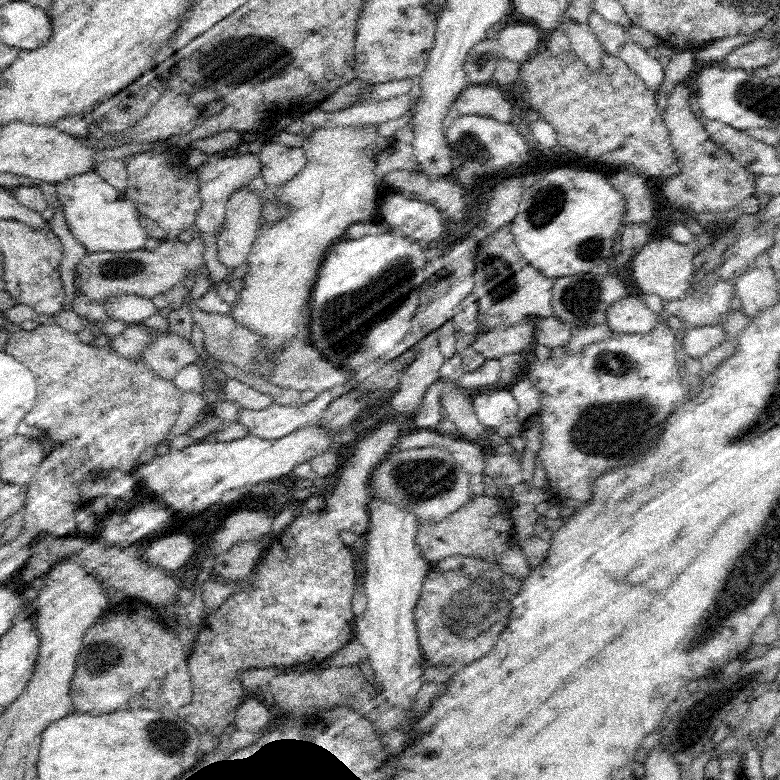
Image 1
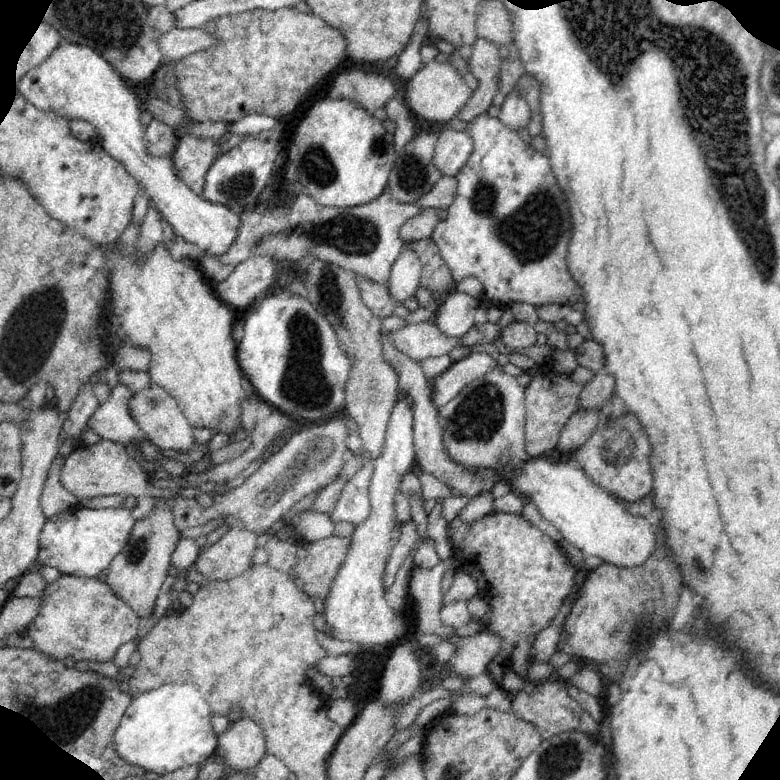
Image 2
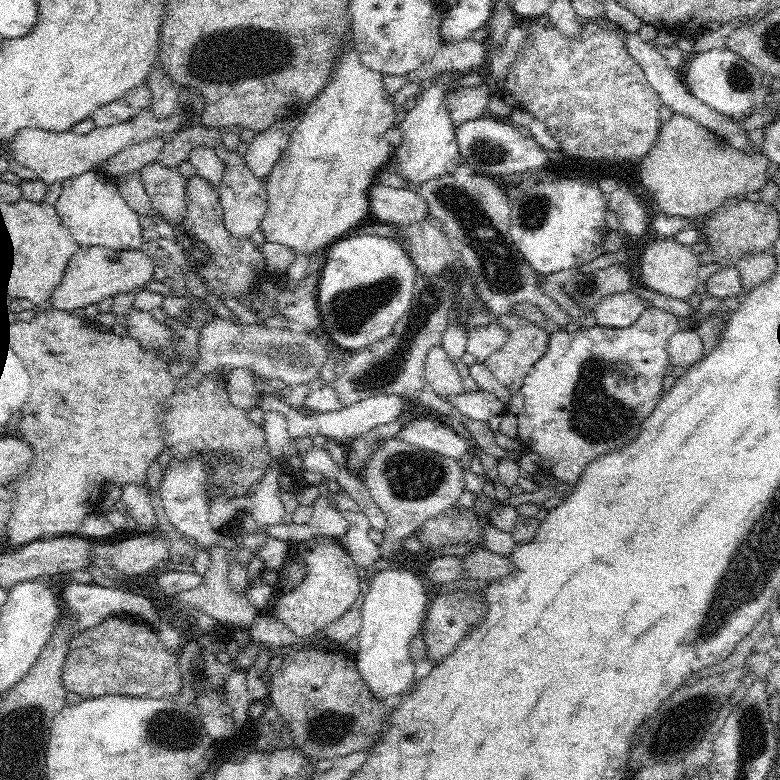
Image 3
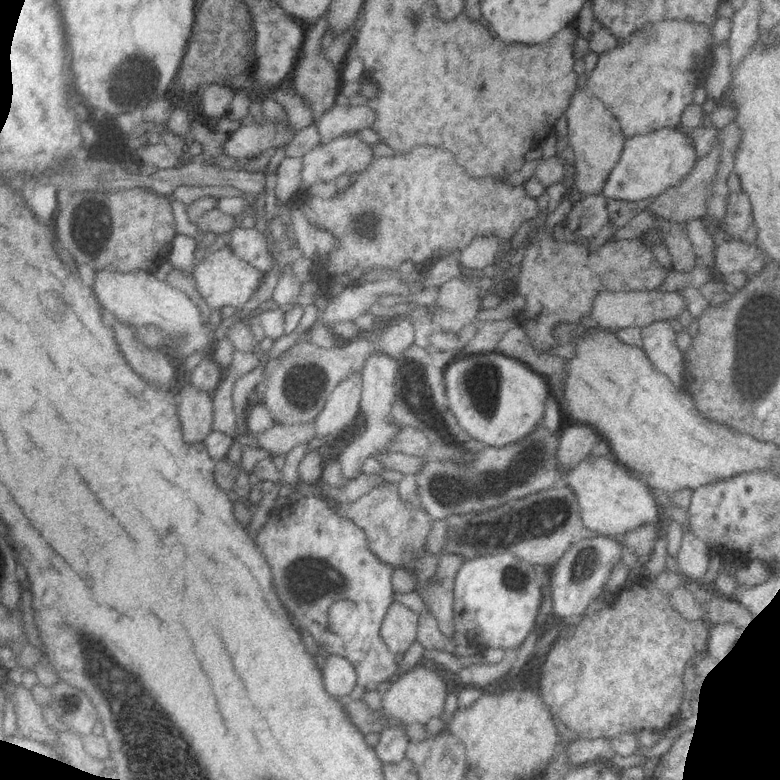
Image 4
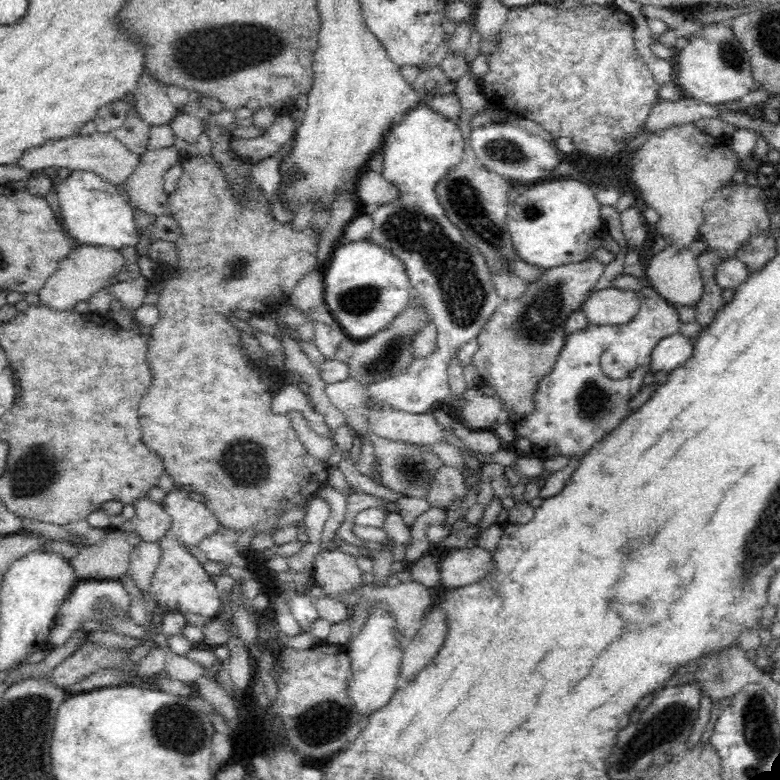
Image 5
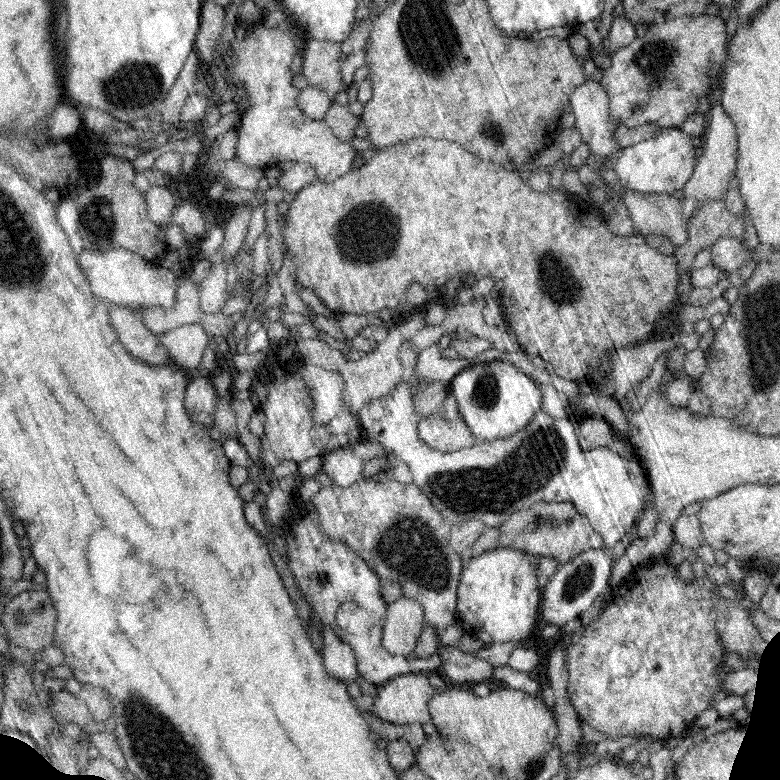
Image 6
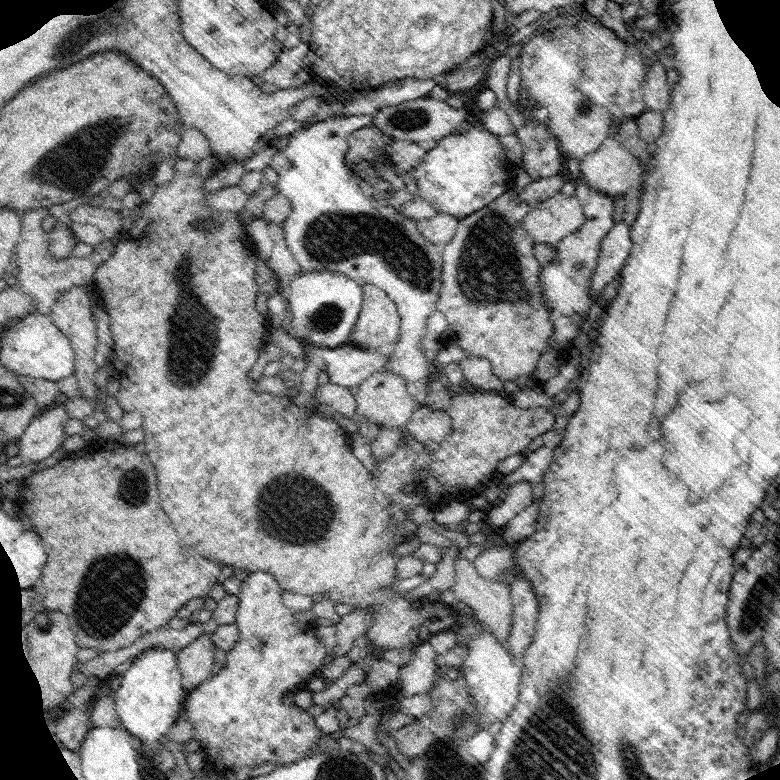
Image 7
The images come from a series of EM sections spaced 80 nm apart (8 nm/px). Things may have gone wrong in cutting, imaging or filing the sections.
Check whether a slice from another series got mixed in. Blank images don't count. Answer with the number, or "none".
none

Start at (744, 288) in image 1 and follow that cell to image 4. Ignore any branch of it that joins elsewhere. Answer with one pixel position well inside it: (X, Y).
(400, 778)

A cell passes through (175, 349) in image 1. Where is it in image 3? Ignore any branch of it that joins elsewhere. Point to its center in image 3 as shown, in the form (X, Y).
(141, 325)

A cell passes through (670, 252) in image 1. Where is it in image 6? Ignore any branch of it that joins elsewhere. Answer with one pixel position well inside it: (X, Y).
(402, 700)

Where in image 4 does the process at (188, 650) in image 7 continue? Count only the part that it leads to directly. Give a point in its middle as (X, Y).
(318, 81)

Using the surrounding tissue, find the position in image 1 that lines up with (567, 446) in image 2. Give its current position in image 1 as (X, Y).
(439, 569)

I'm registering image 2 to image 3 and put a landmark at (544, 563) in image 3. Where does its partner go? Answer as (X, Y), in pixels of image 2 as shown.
(619, 354)

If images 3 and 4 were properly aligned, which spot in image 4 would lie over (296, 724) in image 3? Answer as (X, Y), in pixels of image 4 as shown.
(101, 197)

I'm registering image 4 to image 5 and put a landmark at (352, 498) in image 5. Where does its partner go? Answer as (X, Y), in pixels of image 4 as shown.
(299, 321)

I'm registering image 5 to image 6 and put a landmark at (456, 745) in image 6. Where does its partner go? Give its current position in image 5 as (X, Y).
(707, 218)

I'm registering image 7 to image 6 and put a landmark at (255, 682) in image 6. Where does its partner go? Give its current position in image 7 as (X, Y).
(695, 288)

